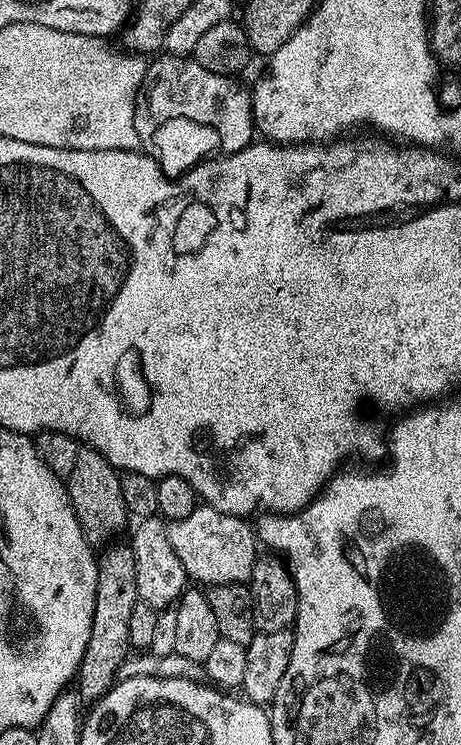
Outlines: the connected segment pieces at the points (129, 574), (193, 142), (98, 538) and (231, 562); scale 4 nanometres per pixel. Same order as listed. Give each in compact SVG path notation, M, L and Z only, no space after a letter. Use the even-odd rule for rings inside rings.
M112 542L103 549L104 553L99 553L96 561L98 570L98 590L94 594L94 622L90 628L90 642L86 642L86 654L82 654L80 670L75 679L81 701L95 702L101 700L106 693L112 689L119 674L119 668L125 659L130 655L132 643L130 642L130 613L138 603L138 578L134 578L134 554L132 553L131 543L116 544Z
M160 54L149 63L136 96L134 130L138 130L140 148L156 161L165 176L179 178L203 160L229 156L253 143L252 94L240 82L235 76L210 74L210 70L198 66L196 60L187 56Z
M84 446L81 447L78 454L78 462L74 466L74 474L66 477L68 501L72 504L72 509L78 518L84 537L93 545L103 545L115 537L112 536L115 532L120 532L124 527L126 527L125 529L129 527L130 515L126 502L122 498L120 475L121 473L112 467L111 462L104 455Z
M198 506L194 514L171 521L170 546L174 546L174 554L178 554L189 581L200 586L248 584L258 559L258 541L253 525L248 523L245 517L231 516L207 506Z

